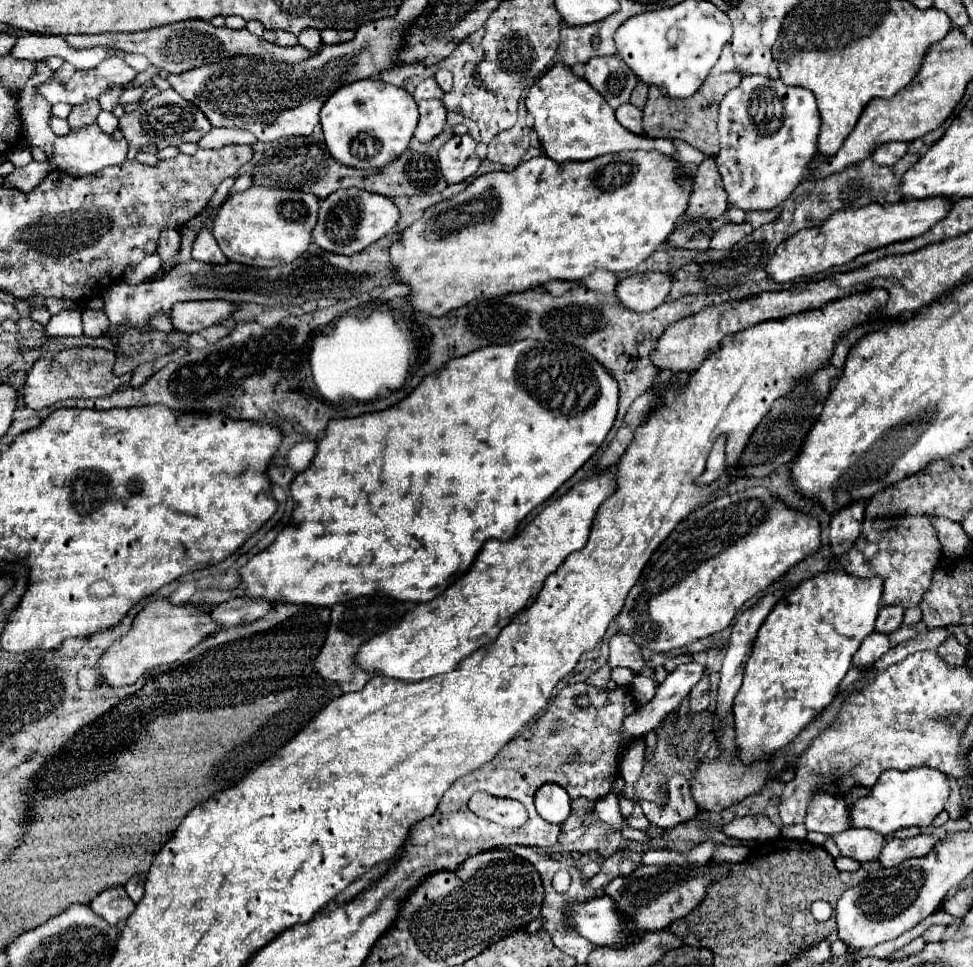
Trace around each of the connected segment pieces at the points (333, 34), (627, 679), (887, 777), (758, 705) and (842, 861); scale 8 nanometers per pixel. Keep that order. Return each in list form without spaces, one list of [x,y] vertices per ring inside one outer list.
[[[321,30],[321,40],[323,40],[323,44],[349,42],[349,40],[353,40],[353,36],[355,36],[353,30]]]
[[[617,668],[617,670],[611,670],[611,678],[619,688],[623,688],[631,684],[631,680],[635,678],[635,672],[629,668]]]
[[[917,768],[917,770],[885,770],[875,786],[869,788],[869,794],[863,798],[857,798],[849,806],[851,826],[853,828],[869,828],[875,830],[881,836],[891,836],[895,830],[909,828],[909,826],[931,826],[933,818],[943,810],[943,804],[949,796],[949,782],[947,778],[929,768]]]
[[[827,570],[803,580],[769,612],[769,618],[765,618],[757,632],[753,652],[745,666],[743,684],[733,700],[735,740],[745,764],[757,758],[769,758],[777,750],[785,748],[825,706],[833,702],[841,680],[851,668],[853,654],[875,630],[875,618],[881,608],[881,590],[883,582],[879,576],[859,578],[843,570]]]
[[[839,856],[839,858],[835,858],[835,868],[843,870],[843,872],[855,872],[855,870],[859,870],[859,862],[845,858],[845,856]]]

